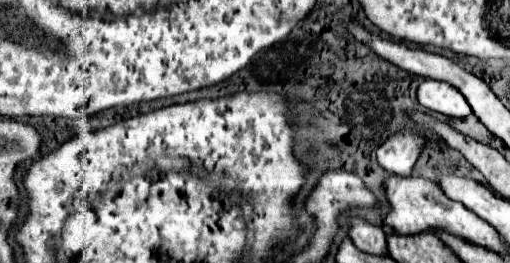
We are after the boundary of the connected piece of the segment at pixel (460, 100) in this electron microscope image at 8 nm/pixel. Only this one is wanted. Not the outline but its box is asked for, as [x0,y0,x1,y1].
[418,79,472,117]

